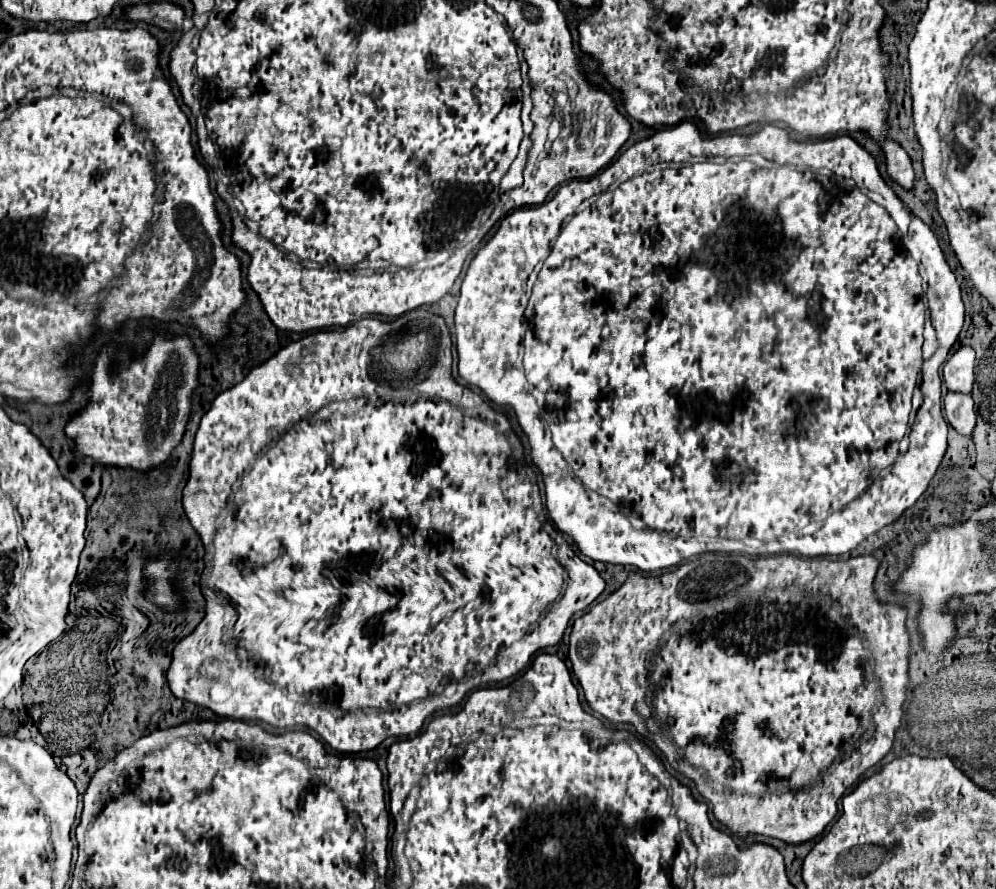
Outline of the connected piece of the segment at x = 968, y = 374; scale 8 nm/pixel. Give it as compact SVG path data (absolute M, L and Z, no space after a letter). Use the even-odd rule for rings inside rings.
M961 346L943 366L943 380L947 390L971 394L975 382L973 370L975 370L975 352L973 348Z

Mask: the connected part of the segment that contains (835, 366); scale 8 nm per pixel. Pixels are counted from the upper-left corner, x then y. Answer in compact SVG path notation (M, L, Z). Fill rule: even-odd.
M685 120L685 122L679 122L679 124L673 126L673 128L665 128L665 130L657 132L655 136L651 136L651 138L647 138L647 140L641 140L641 142L633 144L633 146L631 146L629 150L625 150L617 160L613 160L601 174L597 174L597 176L593 176L593 178L577 179L575 182L565 184L549 202L543 202L541 206L521 208L521 210L515 210L515 212L507 214L507 216L503 218L499 230L495 232L495 236L493 236L493 238L477 252L477 256L471 260L469 270L467 270L467 276L465 276L465 280L463 280L461 298L459 298L459 304L457 304L457 310L455 310L455 338L457 338L457 352L459 352L459 374L461 374L461 378L463 378L467 384L477 384L495 404L507 406L507 408L511 408L511 410L515 412L517 422L521 424L523 432L525 432L527 438L529 438L531 458L533 458L535 466L537 466L537 468L541 470L541 474L543 474L545 494L547 494L547 510L549 510L549 514L551 514L555 526L557 526L561 532L569 534L569 536L575 540L575 544L579 546L579 550L581 550L587 558L591 558L591 560L609 562L609 564L637 566L637 568L643 570L643 572L655 572L655 570L663 570L663 568L671 568L671 566L675 566L675 564L681 564L683 560L689 560L691 556L697 556L697 554L703 554L703 552L723 552L723 550L725 550L725 552L753 554L753 556L755 556L755 554L781 554L781 552L787 552L787 550L789 550L791 554L795 552L795 554L799 554L799 556L841 556L841 554L847 554L847 552L851 552L853 548L857 548L857 544L863 542L867 536L871 536L871 534L875 534L877 530L881 530L881 528L889 526L891 522L895 522L907 508L911 508L911 506L919 500L919 496L927 490L931 478L935 476L935 472L937 472L937 468L939 468L939 464L941 464L941 460L943 460L943 456L945 456L945 450L947 450L947 422L945 422L945 418L943 418L943 414L941 414L941 376L939 376L939 368L941 368L941 364L945 362L945 358L947 358L951 346L955 344L955 340L957 340L957 336L959 336L959 332L961 332L961 328L963 328L965 308L963 308L963 300L961 300L961 288L959 288L959 284L957 284L957 280L955 280L955 274L951 272L949 264L945 262L945 256L943 256L943 252L941 252L941 248L939 248L939 242L937 242L933 230L931 230L923 220L919 220L919 218L915 218L915 216L911 214L911 218L909 218L909 228L907 228L907 236L904 236L901 242L901 234L899 234L897 224L893 222L893 218L901 222L901 208L903 208L905 204L895 196L895 192L893 192L893 190L885 184L885 180L881 178L881 174L879 174L879 170L877 170L877 164L875 164L875 158L873 158L863 146L859 146L851 136L843 134L843 136L823 138L823 140L803 140L800 139L801 134L786 127L787 125L783 122L777 122L777 120L772 120L772 122L753 122L748 126L749 129L746 128L743 133L739 133L736 130L734 132L723 132L703 136L697 124ZM851 178L857 182L859 188L871 190L871 192L879 192L879 194L885 198L885 208L887 208L887 210L885 210L883 206L875 204L873 200L869 200L863 192L859 192L859 188L855 186L855 182L853 182ZM729 212L731 212L733 216L727 220L727 214L729 214ZM541 260L545 260L545 264L541 266L541 272L537 274L537 280L533 282L533 292L531 292L531 296L529 296L527 280L529 280L531 272L535 270L535 266L541 264ZM689 268L695 270L695 276L691 276L691 278L687 280L687 272L685 272L685 270L689 270ZM919 272L923 279L922 298L926 298L927 312L931 312L931 322L933 322L933 328L937 330L937 340L939 340L939 346L937 346L935 354L933 354L929 360L924 361L924 363L923 358L921 358L921 346L923 346L923 326L925 326L925 304L921 302L921 276L919 276ZM522 339L523 348L525 348L525 354L523 354L523 368L525 368L525 374L521 372ZM919 372L922 372L921 392L923 392L923 404L921 404L921 408L917 410L913 428L910 428L909 438L911 438L911 442L909 442L909 450L897 458L897 454L899 454L899 442L901 442L901 438L903 438L905 432L907 432L909 412L911 412L911 396L913 396L913 390L915 390L915 386L917 386L917 376L919 376ZM541 414L543 414L545 422L549 424L549 428L551 428L551 432L553 432L553 442L550 436L546 436ZM885 468L889 468L889 470L881 476L881 480L873 482L873 478L879 476L879 472L885 470Z

